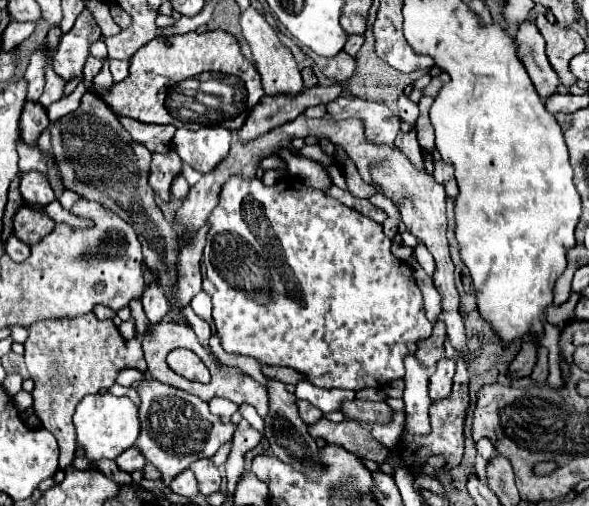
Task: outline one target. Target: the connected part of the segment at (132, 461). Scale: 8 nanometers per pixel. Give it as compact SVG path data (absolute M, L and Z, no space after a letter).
M135 446L129 448L129 452L121 452L121 456L117 456L115 462L121 470L125 470L129 474L135 472L135 470L143 470L143 466L145 466L145 458Z

